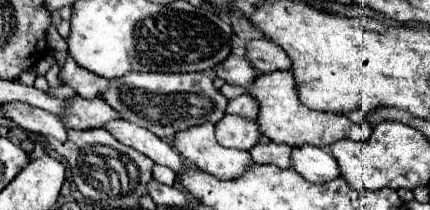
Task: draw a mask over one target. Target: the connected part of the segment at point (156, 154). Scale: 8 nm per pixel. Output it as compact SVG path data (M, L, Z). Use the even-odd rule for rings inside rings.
M123 119L111 121L109 125L105 125L105 129L109 133L113 133L115 139L119 139L121 143L125 143L125 145L137 149L139 153L143 153L145 157L149 157L153 163L165 165L165 167L173 169L177 175L181 175L185 171L185 163L183 163L181 155L171 145L161 141L157 135L153 135L151 131L147 131L139 125L127 123Z

